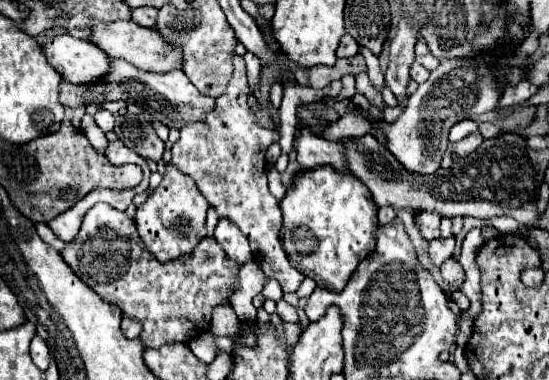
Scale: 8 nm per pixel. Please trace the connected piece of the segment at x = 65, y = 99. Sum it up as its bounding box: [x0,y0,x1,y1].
[59,59,215,129]

